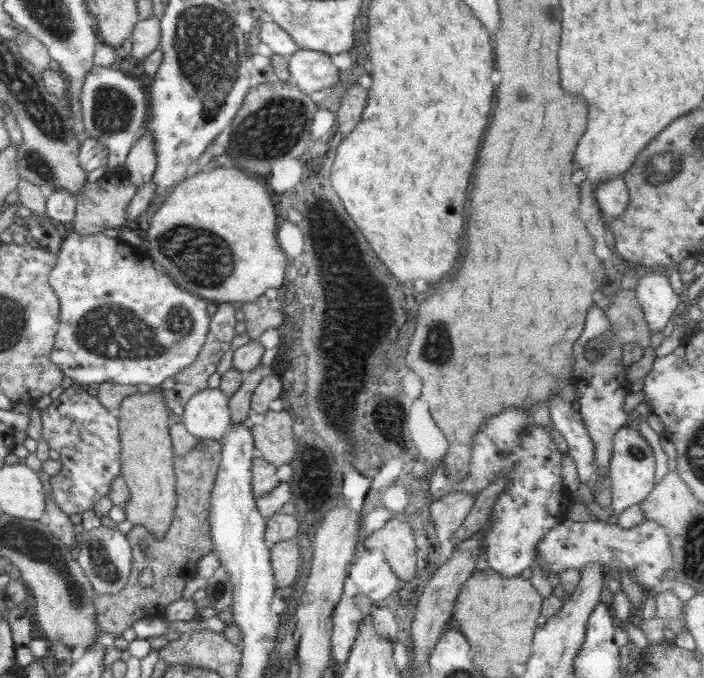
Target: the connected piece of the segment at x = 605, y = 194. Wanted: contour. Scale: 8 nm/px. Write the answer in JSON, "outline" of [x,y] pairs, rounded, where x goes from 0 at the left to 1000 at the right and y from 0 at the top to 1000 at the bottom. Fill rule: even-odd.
{"outline":[[[869,261],[847,274],[847,292],[852,307],[866,319],[881,319],[892,307],[895,289],[884,261]]]}

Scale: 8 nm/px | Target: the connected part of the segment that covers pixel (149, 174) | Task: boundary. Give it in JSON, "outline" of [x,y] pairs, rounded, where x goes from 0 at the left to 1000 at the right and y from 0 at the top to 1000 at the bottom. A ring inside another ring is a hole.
{"outline":[[[206,192],[206,198],[185,220],[178,236],[176,255],[180,255],[190,274],[199,276],[214,267],[223,246],[220,217],[216,196]]]}

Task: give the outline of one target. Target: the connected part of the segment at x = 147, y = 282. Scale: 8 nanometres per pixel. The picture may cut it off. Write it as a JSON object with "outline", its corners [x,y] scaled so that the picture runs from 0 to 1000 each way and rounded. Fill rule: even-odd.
{"outline":[[[99,341],[80,376],[81,388],[68,406],[68,416],[84,440],[85,463],[71,532],[107,566],[122,571],[131,565],[158,563],[210,566],[226,572],[236,558],[247,558],[251,549],[281,528],[300,473],[293,456],[294,442],[259,428],[243,410],[233,407],[234,401],[219,395],[210,370],[155,344],[111,345]]]}

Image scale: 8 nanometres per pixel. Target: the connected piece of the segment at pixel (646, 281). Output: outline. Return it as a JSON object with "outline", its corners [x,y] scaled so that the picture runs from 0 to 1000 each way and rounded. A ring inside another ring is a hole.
{"outline":[[[932,397],[906,398],[905,406],[906,413],[902,428],[922,488],[925,493],[932,488],[940,488],[946,478],[949,478],[952,466],[955,466],[955,463],[960,460],[960,454],[963,454],[963,434],[955,426],[949,409]]]}

